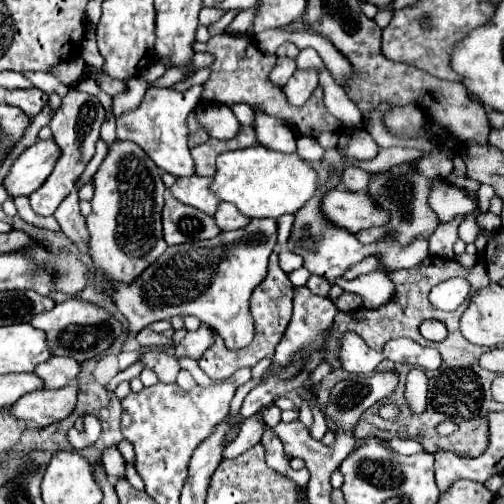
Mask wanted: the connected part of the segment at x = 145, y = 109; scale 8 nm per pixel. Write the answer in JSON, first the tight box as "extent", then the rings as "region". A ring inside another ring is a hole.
{"extent":[116,85,204,177],"region":[[[192,85],[188,91],[176,91],[176,89],[148,89],[140,107],[128,115],[122,115],[116,119],[116,133],[122,141],[132,141],[140,145],[146,155],[166,173],[172,173],[174,177],[192,177],[194,173],[194,161],[188,147],[188,127],[186,117],[188,113],[198,105],[202,97],[204,85]]]}

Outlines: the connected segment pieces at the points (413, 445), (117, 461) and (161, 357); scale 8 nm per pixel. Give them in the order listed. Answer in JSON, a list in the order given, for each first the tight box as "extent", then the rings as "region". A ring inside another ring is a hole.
[{"extent":[388,439,424,455],"region":[[[390,439],[388,447],[400,455],[416,455],[416,453],[424,451],[420,441],[412,441],[412,439]]]},{"extent":[102,447,126,479],"region":[[[116,447],[106,449],[102,461],[104,461],[104,469],[106,469],[108,477],[112,477],[112,479],[124,479],[126,477],[126,461],[122,459],[122,455]]]},{"extent":[142,353,178,383],"region":[[[146,353],[142,357],[144,365],[150,367],[158,379],[162,383],[174,383],[176,381],[176,375],[178,375],[178,359],[174,355],[168,355],[168,353]]]}]

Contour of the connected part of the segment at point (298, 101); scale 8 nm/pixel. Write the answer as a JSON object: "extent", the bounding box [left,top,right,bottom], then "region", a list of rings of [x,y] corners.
{"extent":[284,69,320,105],"region":[[[300,69],[294,73],[294,77],[284,85],[284,93],[292,105],[302,105],[308,101],[312,91],[320,83],[318,69]]]}

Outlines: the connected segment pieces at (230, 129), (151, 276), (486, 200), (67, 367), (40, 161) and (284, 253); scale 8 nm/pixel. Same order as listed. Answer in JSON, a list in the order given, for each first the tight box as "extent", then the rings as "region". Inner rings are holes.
[{"extent":[194,105,240,139],"region":[[[198,105],[194,113],[200,121],[200,127],[214,139],[230,139],[238,133],[240,123],[228,105]]]},{"extent":[112,219,278,349],"region":[[[252,219],[246,227],[238,231],[222,231],[214,239],[168,247],[158,261],[132,281],[132,285],[120,287],[112,293],[116,307],[130,321],[128,335],[136,335],[140,329],[160,319],[194,315],[216,329],[228,349],[248,347],[254,337],[250,295],[266,277],[268,257],[276,245],[276,231],[278,227],[274,219]]]},{"extent":[478,185,494,213],"region":[[[482,185],[480,191],[478,191],[478,209],[480,209],[480,213],[488,213],[488,205],[490,205],[492,197],[494,197],[494,189],[488,187],[488,185]]]},{"extent":[36,357,82,389],"region":[[[50,357],[36,367],[36,375],[44,379],[46,389],[60,389],[70,383],[76,383],[82,365],[72,357]]]},{"extent":[4,139,60,197],"region":[[[44,139],[28,147],[12,165],[8,177],[4,179],[4,187],[10,197],[30,195],[36,191],[52,173],[52,165],[56,165],[56,157],[60,157],[60,147],[56,141]]]},{"extent":[278,249,302,273],"region":[[[282,249],[282,251],[278,253],[278,261],[280,261],[280,267],[282,267],[286,273],[302,267],[302,257],[290,253],[288,249]]]}]

